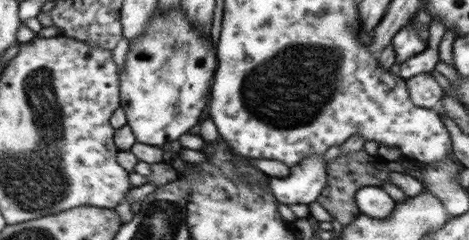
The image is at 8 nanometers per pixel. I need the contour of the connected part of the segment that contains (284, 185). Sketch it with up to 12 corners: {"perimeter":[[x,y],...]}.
{"perimeter":[[325,154],[267,178],[279,204],[309,205],[328,179]]}

